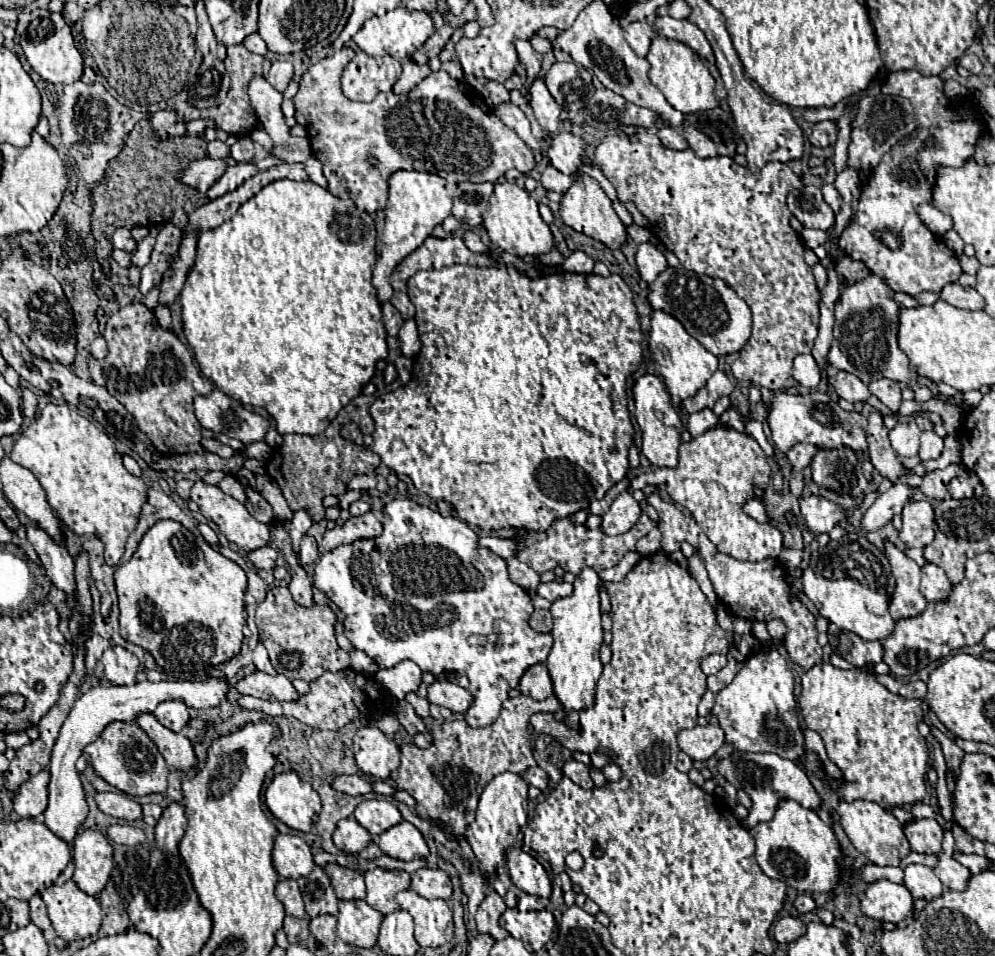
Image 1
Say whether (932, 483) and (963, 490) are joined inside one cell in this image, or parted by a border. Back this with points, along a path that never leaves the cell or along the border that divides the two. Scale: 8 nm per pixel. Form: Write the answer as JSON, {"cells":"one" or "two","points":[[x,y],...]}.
{"cells":"two","points":[[949,495],[948,486],[949,483],[955,477],[967,479]]}

